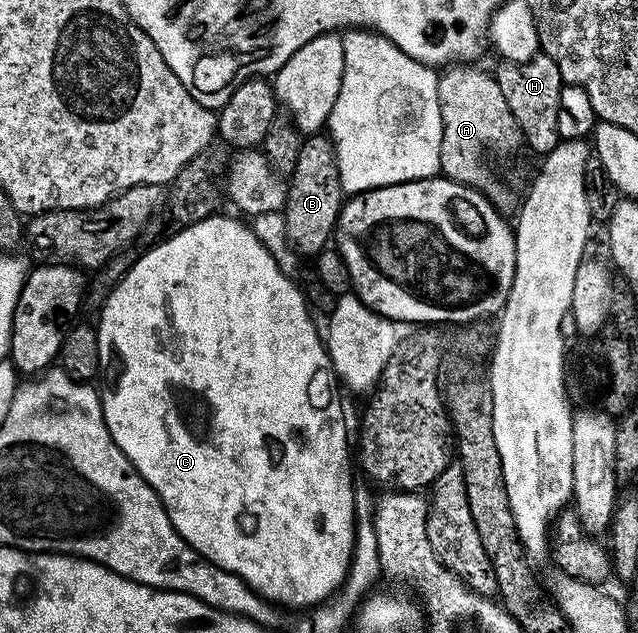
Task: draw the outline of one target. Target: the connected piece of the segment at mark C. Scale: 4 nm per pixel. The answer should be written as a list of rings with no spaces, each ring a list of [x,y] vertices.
[[[207,216],[202,222],[194,222],[191,226],[183,226],[171,236],[167,242],[162,242],[159,246],[154,246],[146,255],[135,257],[133,266],[126,271],[126,275],[116,283],[114,289],[109,291],[105,302],[101,303],[102,319],[96,322],[98,332],[98,345],[103,348],[114,346],[114,358],[118,361],[118,371],[114,374],[114,383],[110,386],[107,394],[101,395],[102,411],[108,432],[112,440],[128,456],[130,463],[140,472],[140,476],[158,494],[158,499],[164,504],[176,532],[190,545],[200,556],[204,556],[212,564],[216,564],[222,570],[227,570],[236,575],[242,582],[265,598],[267,602],[273,602],[279,607],[295,606],[296,609],[305,611],[307,608],[322,605],[335,590],[341,587],[346,580],[346,575],[350,569],[350,557],[354,554],[354,523],[356,515],[354,504],[356,501],[356,485],[354,478],[350,475],[350,454],[352,458],[352,446],[346,443],[346,418],[342,415],[342,402],[338,399],[339,383],[336,381],[334,368],[331,366],[329,352],[324,345],[323,335],[314,327],[314,322],[310,319],[310,314],[306,311],[306,298],[298,291],[298,286],[278,267],[276,259],[270,255],[270,250],[245,226],[242,222],[237,222],[234,218],[222,218],[223,216]]]

